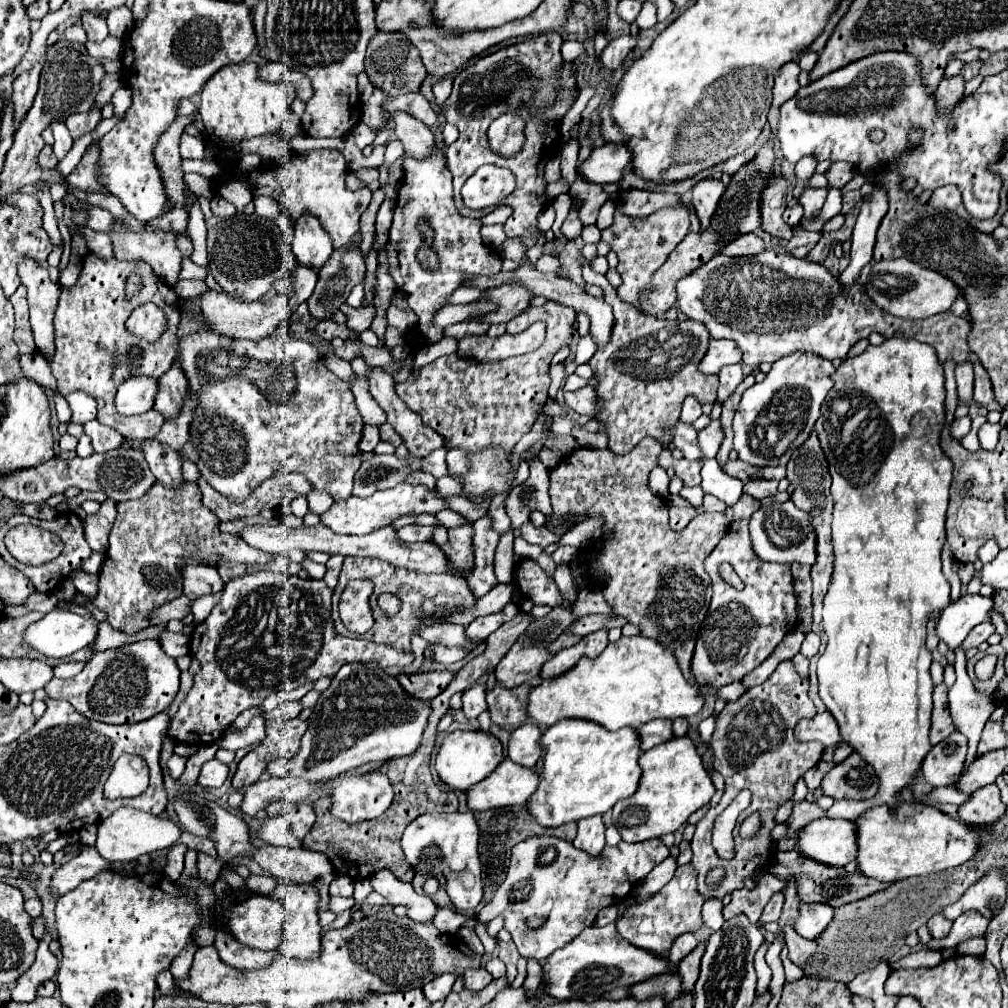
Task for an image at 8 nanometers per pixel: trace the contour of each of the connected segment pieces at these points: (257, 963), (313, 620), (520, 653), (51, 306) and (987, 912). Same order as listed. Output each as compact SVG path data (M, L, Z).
M218 931L216 933L216 949L220 953L220 959L238 969L238 971L254 971L268 967L280 953L278 951L254 951L250 947L244 947L236 939L230 939L228 933Z
M266 569L230 579L224 587L220 603L212 609L210 617L202 625L194 627L194 633L190 635L190 653L200 661L202 667L194 677L192 691L172 717L170 735L176 737L174 743L204 745L218 741L226 731L226 725L230 725L248 707L262 705L272 691L290 691L320 677L334 677L346 663L376 661L382 669L406 667L412 663L412 653L400 653L386 645L336 635L330 615L330 597L332 593L324 581L300 579L298 575L280 575Z
M560 605L560 607L554 607L546 617L540 617L538 621L534 621L534 623L524 631L524 635L520 635L520 639L512 645L512 649L508 651L508 655L498 663L498 667L496 667L496 671L494 671L496 681L498 681L500 685L512 689L512 687L518 687L518 685L522 685L522 683L534 679L534 677L540 673L542 665L550 659L550 653L546 653L546 645L548 645L550 641L554 641L558 635L562 635L564 629L566 629L574 619L576 619L576 617L572 615L572 611L570 611L570 609L564 609L564 607Z
M20 259L18 275L22 285L28 289L30 323L32 323L36 347L50 361L54 355L52 317L60 295L60 287L50 281L46 267L36 263L34 259Z
M990 869L978 883L974 883L960 901L954 905L944 907L944 917L948 921L954 921L958 915L976 909L984 917L992 919L996 913L1000 913L1000 907L1004 907L1006 899L1006 883L1004 883L1004 873L998 869Z

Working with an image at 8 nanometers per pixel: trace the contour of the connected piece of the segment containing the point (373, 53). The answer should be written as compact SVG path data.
M376 31L376 35L370 39L366 49L366 73L374 87L380 87L390 97L398 97L410 91L418 91L420 83L428 75L424 69L424 63L420 61L420 55L412 43L408 43L406 35L400 35L400 31Z

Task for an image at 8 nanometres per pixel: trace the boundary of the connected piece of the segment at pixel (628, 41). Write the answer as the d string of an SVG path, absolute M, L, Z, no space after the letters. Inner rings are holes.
M622 35L614 41L610 41L606 45L606 49L602 51L602 63L610 69L610 71L616 71L622 67L624 63L624 57L636 47L636 39L632 35Z

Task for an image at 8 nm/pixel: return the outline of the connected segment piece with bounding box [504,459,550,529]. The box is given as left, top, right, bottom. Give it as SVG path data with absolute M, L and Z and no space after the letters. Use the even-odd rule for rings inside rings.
M536 459L530 463L530 477L512 487L506 501L506 513L512 519L512 527L518 529L522 523L528 521L530 511L538 509L544 515L550 513L550 497L548 497L548 471Z

